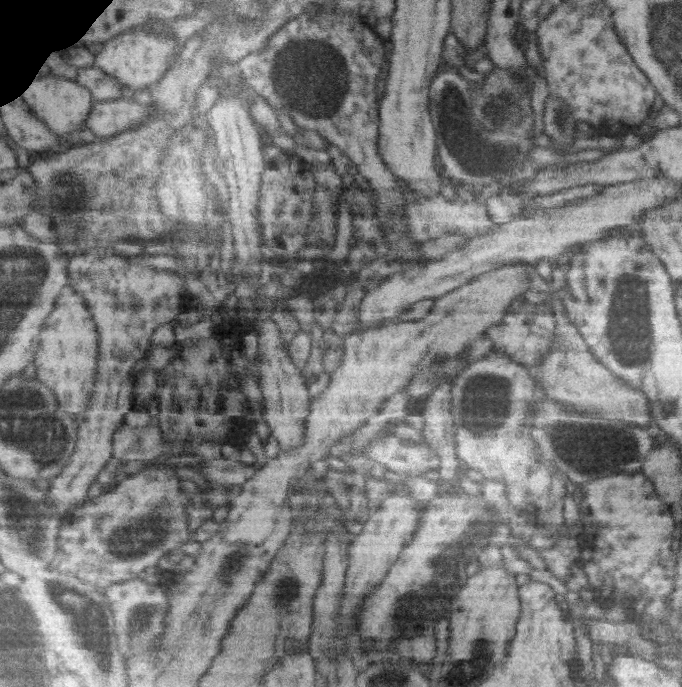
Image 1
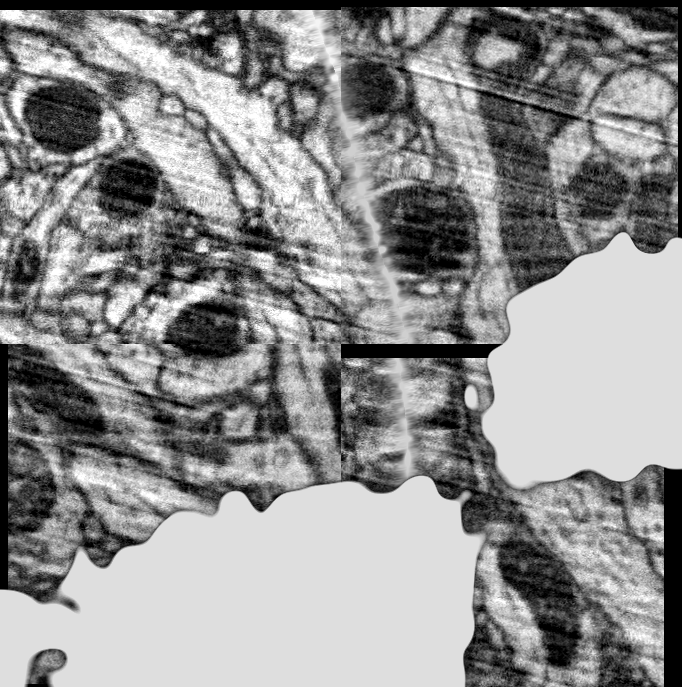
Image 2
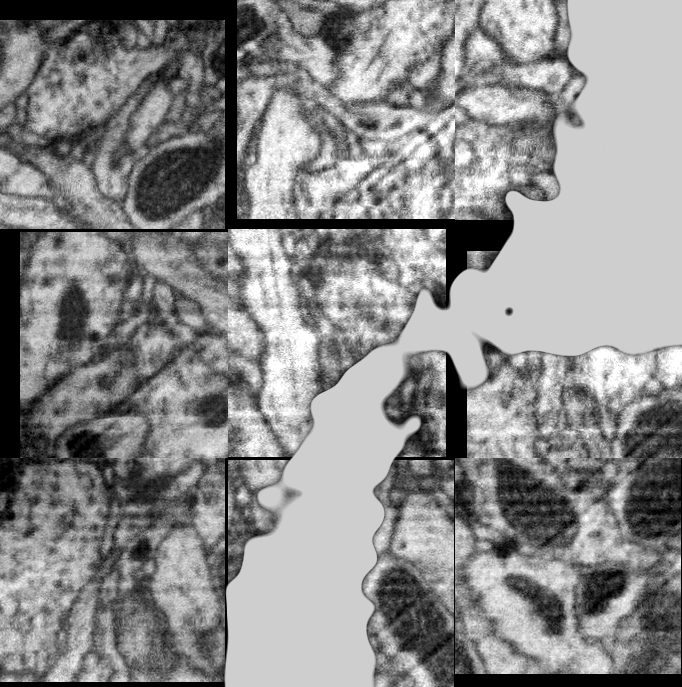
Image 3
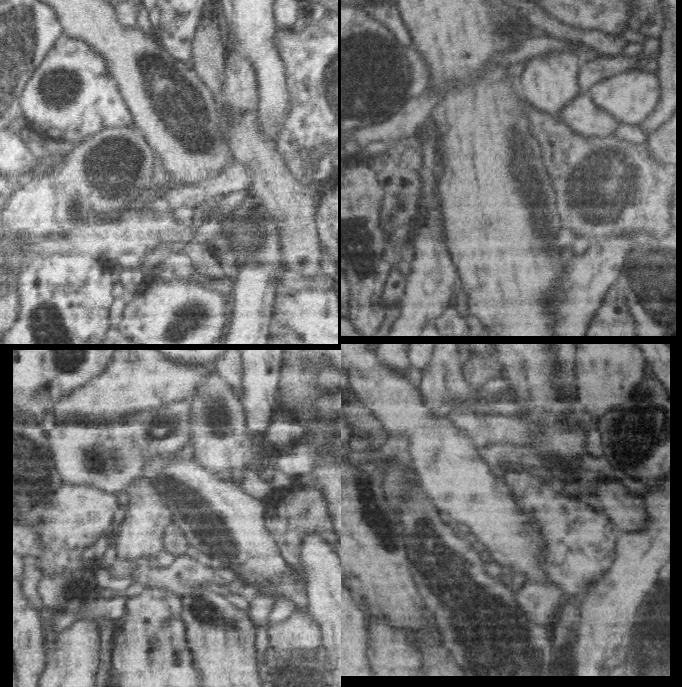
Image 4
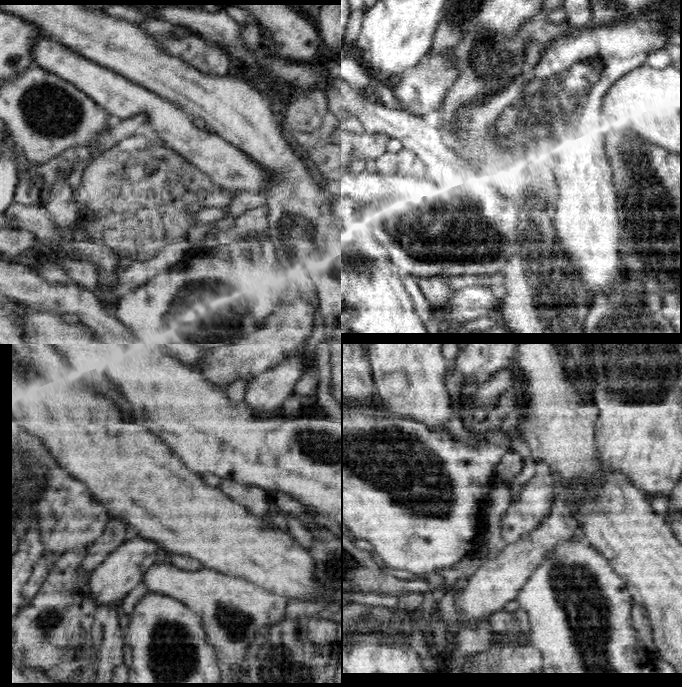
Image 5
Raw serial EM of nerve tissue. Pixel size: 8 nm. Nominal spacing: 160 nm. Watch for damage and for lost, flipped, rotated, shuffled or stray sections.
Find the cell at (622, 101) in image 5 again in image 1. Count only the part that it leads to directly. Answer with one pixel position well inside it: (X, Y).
(62, 105)

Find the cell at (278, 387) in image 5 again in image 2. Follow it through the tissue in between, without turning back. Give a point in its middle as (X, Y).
(241, 422)

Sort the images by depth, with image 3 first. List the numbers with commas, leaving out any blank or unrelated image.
3, 1, 4, 2, 5

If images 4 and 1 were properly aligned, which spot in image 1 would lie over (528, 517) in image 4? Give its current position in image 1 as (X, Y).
(140, 529)

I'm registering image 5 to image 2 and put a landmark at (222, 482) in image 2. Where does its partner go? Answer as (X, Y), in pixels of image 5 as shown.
(231, 467)

